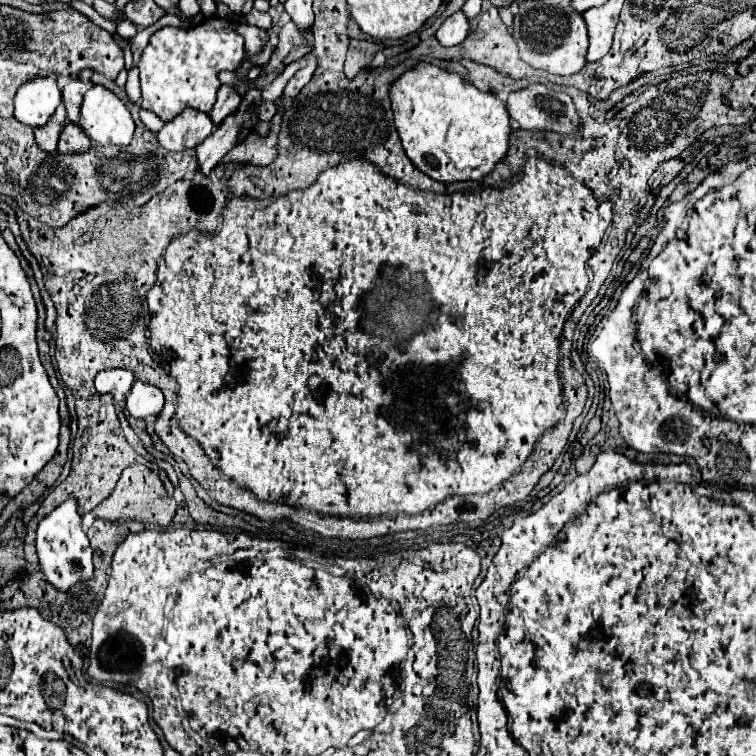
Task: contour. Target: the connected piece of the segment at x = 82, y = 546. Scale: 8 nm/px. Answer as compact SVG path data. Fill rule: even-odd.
M68 499L62 505L58 505L50 515L46 515L38 525L38 537L36 537L36 551L38 551L38 563L42 567L42 573L46 581L56 587L58 591L66 593L76 583L92 579L92 549L88 543L86 533L80 527L80 515L76 509L76 501Z

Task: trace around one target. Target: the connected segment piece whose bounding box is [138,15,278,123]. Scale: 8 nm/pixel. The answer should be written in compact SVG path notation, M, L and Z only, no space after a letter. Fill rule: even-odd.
M218 15L204 19L202 23L190 29L182 29L182 27L158 29L150 37L138 63L140 83L142 83L140 107L156 113L166 123L172 121L186 107L208 113L216 101L216 91L220 89L220 81L218 81L220 71L236 71L246 59L254 67L268 65L278 45L278 35L274 29L266 29L266 33L268 33L268 41L264 43L262 51L250 55L246 53L244 37L234 29L232 19L224 19Z

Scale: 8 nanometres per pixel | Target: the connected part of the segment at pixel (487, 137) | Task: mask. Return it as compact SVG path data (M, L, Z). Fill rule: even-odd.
M420 63L392 85L390 99L406 155L436 181L480 181L508 153L512 127L506 103L494 93L482 93L456 73Z

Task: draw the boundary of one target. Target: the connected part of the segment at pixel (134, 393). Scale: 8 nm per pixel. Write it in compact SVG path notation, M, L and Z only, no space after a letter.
M136 381L126 397L126 409L136 419L146 419L148 415L158 415L164 407L164 395L158 387Z

